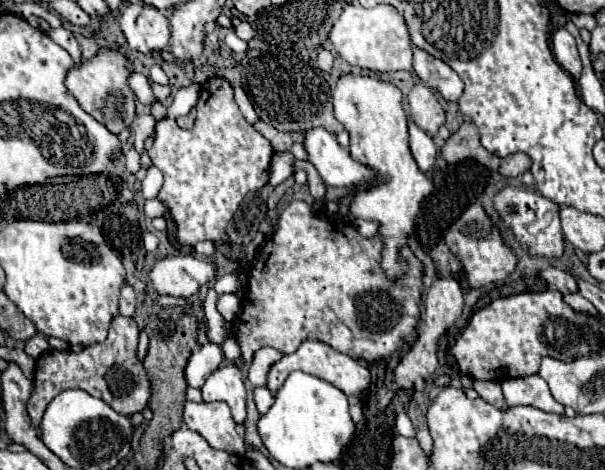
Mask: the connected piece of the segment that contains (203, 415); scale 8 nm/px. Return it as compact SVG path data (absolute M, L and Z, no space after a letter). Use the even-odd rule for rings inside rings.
M187 402L185 404L185 424L189 430L199 432L213 448L245 454L243 436L231 418L227 404L223 402Z

